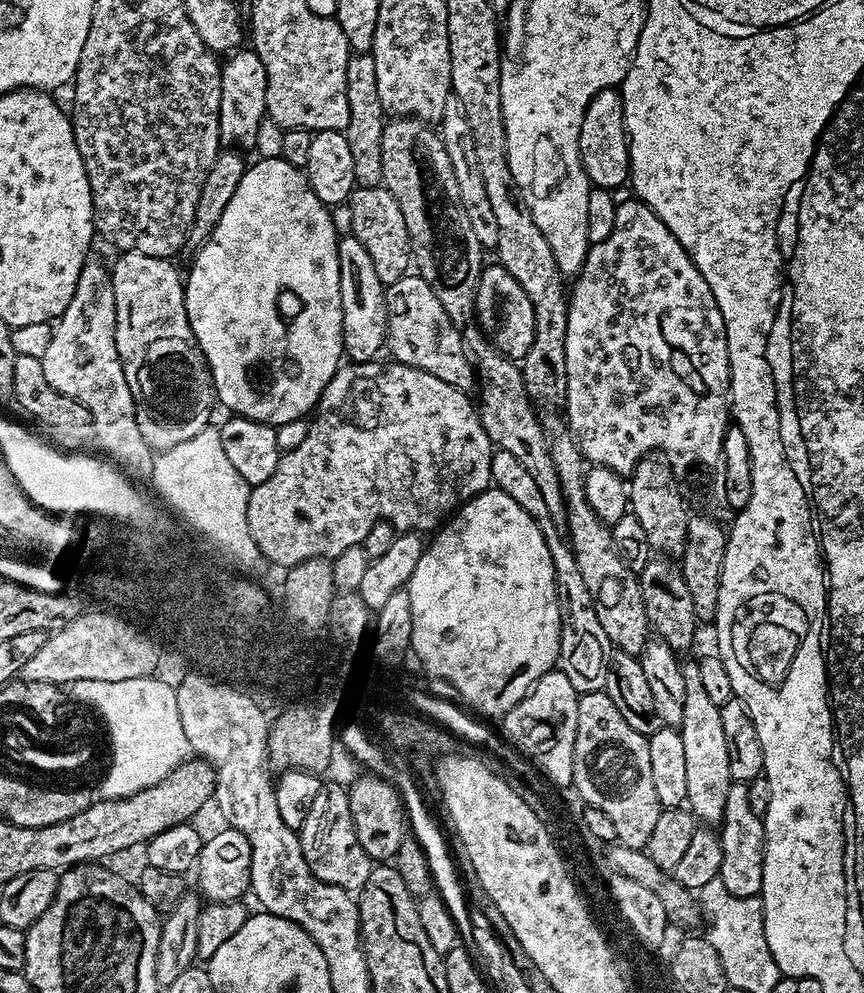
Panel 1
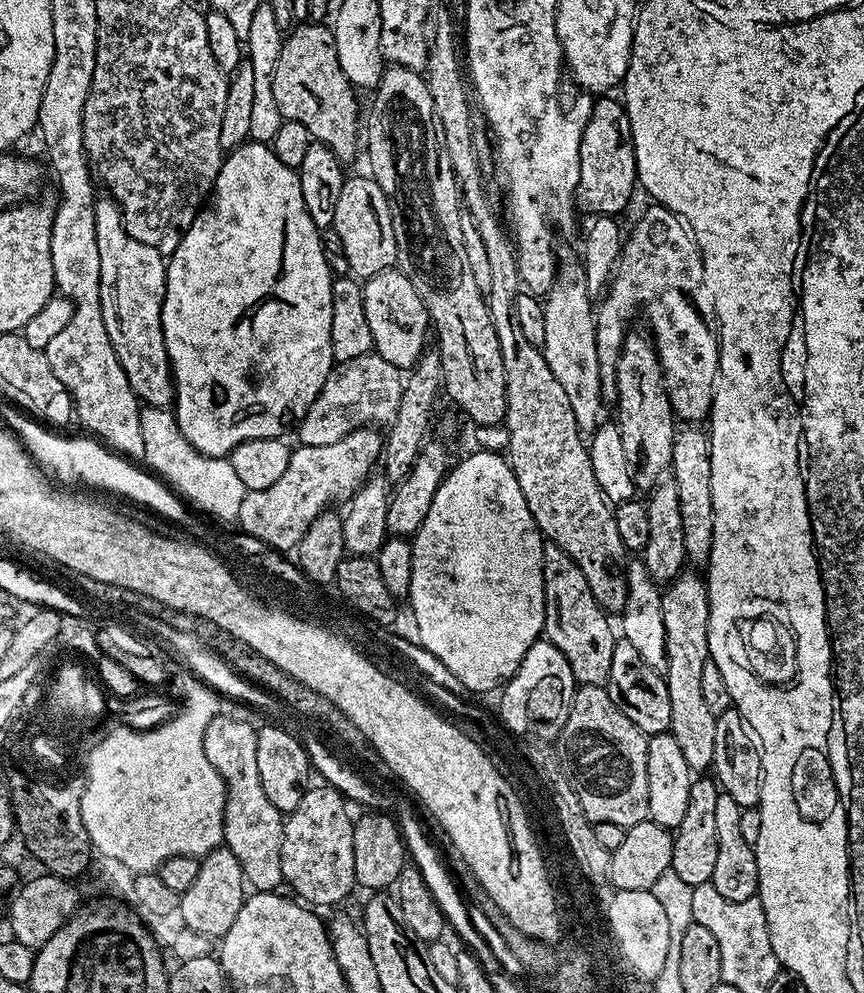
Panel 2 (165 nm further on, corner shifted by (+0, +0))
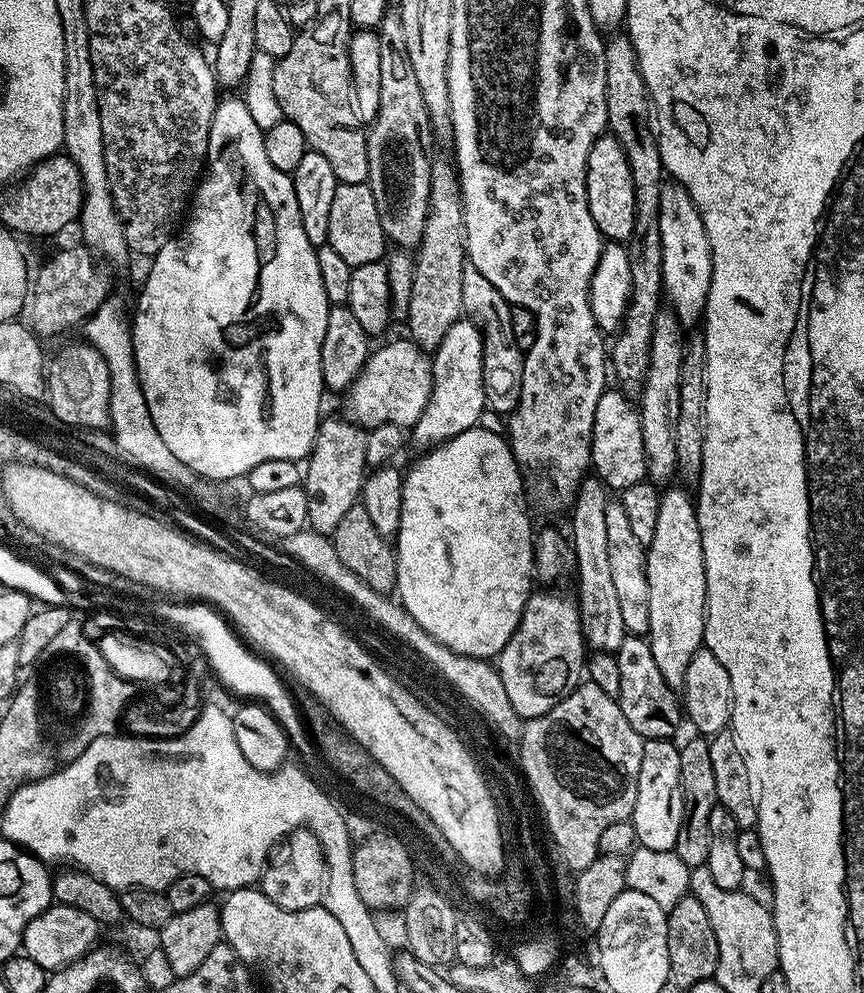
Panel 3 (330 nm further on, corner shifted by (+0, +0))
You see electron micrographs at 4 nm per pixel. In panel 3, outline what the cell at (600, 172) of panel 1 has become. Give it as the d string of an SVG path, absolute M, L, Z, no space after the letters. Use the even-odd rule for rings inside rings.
M605 134L590 146L590 158L586 169L586 198L590 206L590 218L598 226L601 237L608 242L626 242L634 230L634 182L630 174L630 162L626 162L626 150L618 138Z

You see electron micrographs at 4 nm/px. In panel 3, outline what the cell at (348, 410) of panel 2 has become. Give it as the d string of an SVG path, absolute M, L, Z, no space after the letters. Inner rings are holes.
M409 338L392 340L373 351L364 364L364 369L343 397L348 407L347 419L367 430L383 424L396 424L408 430L422 418L426 402L432 393L432 362L424 351Z

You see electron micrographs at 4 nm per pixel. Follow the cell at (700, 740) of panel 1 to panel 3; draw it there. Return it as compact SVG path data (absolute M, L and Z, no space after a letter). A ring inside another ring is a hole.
M669 487L661 495L654 542L646 546L646 582L650 582L650 626L646 639L658 670L662 670L662 678L666 678L673 690L680 690L684 687L690 660L704 642L704 614L708 603L702 534L694 496L687 487L676 487Z

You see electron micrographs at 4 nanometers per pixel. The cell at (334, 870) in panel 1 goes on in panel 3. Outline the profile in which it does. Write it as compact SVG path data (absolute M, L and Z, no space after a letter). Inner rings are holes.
M295 828L289 832L271 852L258 881L260 891L282 906L282 910L306 910L315 908L324 899L324 890L328 887L328 865L324 862L324 851L320 839L307 828Z

